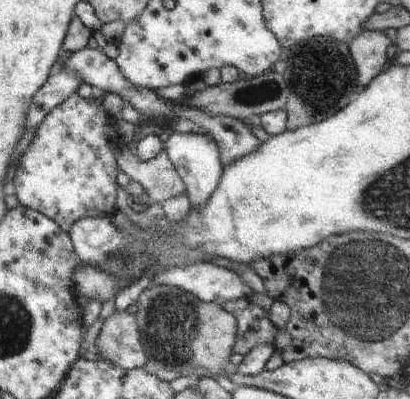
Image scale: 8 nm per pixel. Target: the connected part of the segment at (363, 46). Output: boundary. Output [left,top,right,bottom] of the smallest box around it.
[350,31,393,91]

